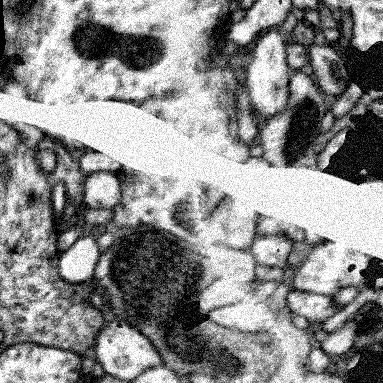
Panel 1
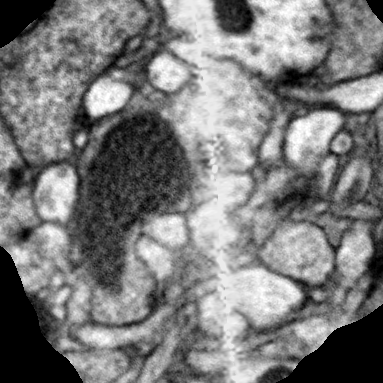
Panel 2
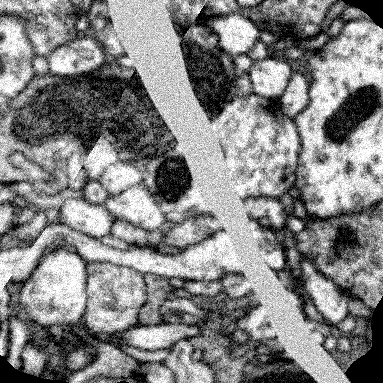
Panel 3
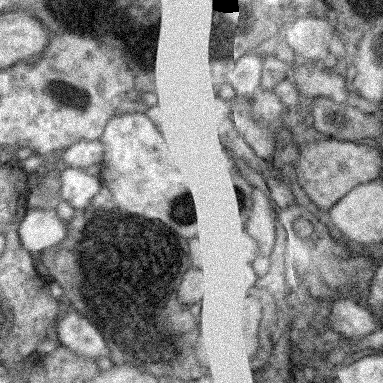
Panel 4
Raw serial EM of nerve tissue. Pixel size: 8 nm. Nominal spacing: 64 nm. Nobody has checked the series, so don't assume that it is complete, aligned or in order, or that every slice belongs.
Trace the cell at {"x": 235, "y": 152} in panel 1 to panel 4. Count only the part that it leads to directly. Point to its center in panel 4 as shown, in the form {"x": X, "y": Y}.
{"x": 147, "y": 177}

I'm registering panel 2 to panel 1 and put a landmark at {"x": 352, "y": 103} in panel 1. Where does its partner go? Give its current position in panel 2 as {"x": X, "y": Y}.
{"x": 346, "y": 216}

